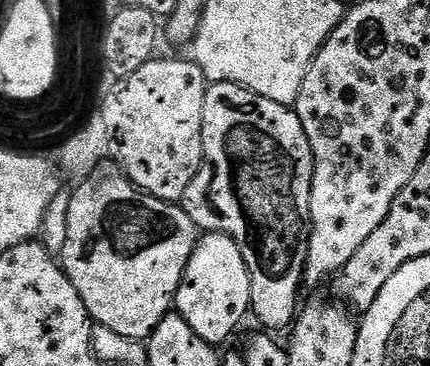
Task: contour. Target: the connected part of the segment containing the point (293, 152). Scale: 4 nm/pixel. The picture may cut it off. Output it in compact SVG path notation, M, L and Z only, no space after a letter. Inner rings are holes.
M209 84L206 90L206 102L202 102L202 150L204 161L190 186L186 186L186 194L182 201L184 213L196 223L197 229L205 233L221 232L230 238L242 250L242 258L246 258L246 266L250 270L250 309L251 315L261 324L261 329L287 329L293 323L298 312L296 299L300 296L300 288L304 284L304 263L308 257L308 233L312 231L312 215L310 214L310 194L312 193L312 179L314 178L314 162L312 161L312 147L306 138L306 130L302 130L302 122L298 114L289 105L270 102L270 98L262 98L250 90L237 84Z

